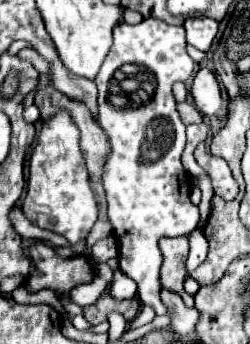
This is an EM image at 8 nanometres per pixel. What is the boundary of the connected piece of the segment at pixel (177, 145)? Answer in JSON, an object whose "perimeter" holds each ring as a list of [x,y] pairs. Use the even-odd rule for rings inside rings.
{"perimeter":[[[143,19],[137,25],[119,23],[113,27],[113,47],[95,77],[99,89],[97,125],[105,131],[109,139],[109,153],[103,165],[103,187],[107,197],[107,215],[113,225],[113,235],[119,243],[119,269],[139,285],[137,297],[141,299],[143,305],[153,307],[157,315],[167,313],[165,305],[159,299],[159,291],[161,291],[159,267],[163,259],[157,243],[161,237],[187,235],[199,223],[199,209],[189,199],[191,179],[181,165],[181,153],[185,147],[185,125],[179,119],[175,99],[171,93],[175,81],[187,81],[195,73],[195,61],[187,55],[185,47],[187,47],[185,29],[181,25],[167,25],[157,19]],[[125,63],[143,65],[145,77],[129,77],[125,81],[125,91],[123,91],[123,85],[113,79],[113,73]]]}

